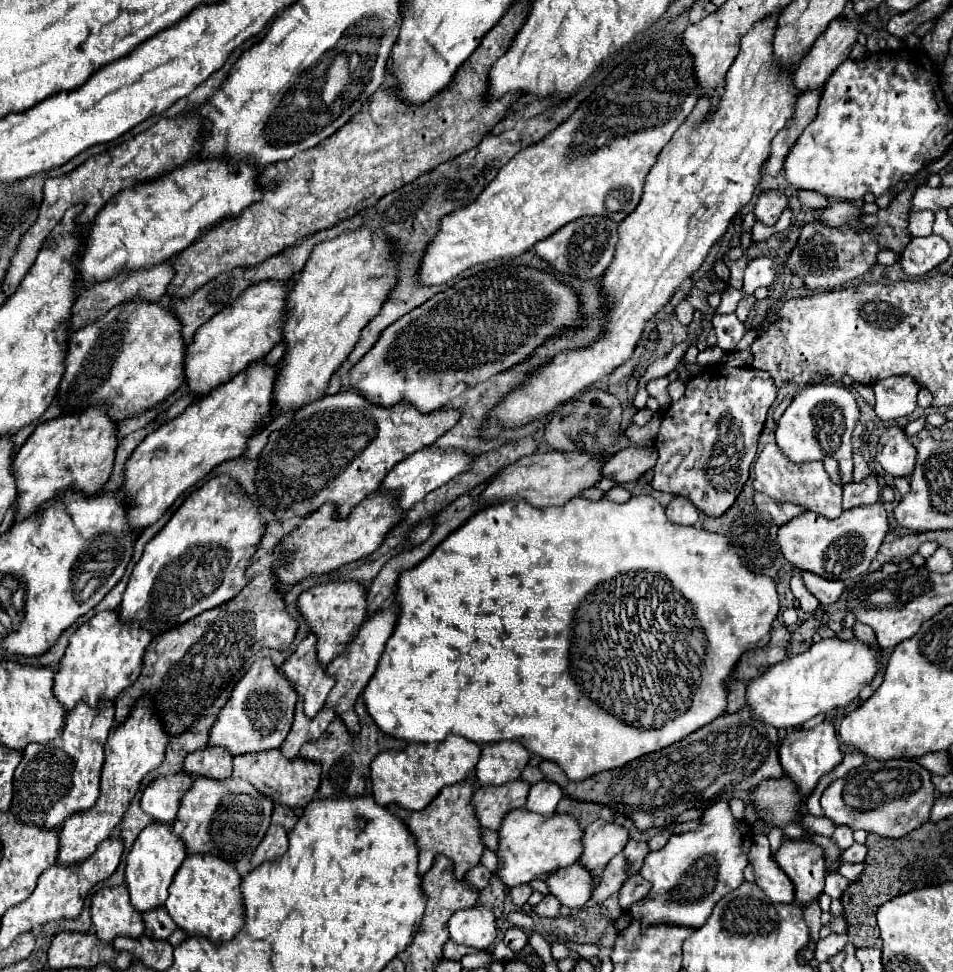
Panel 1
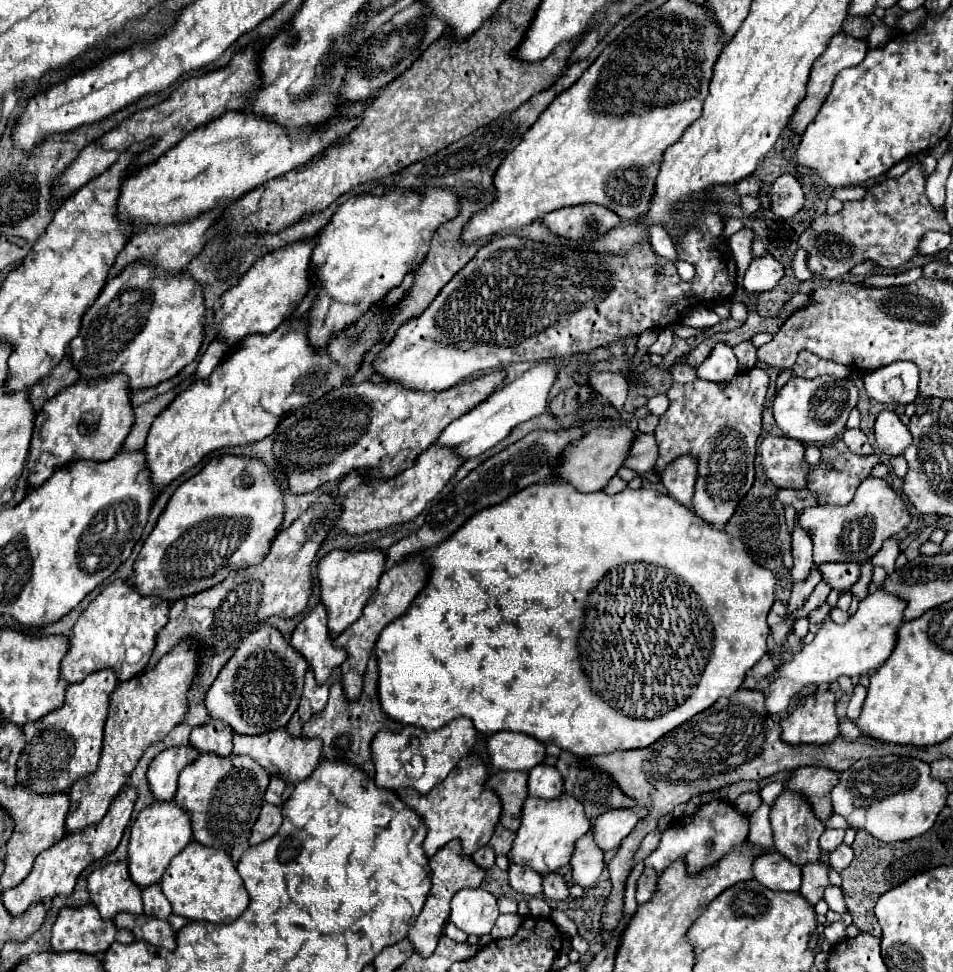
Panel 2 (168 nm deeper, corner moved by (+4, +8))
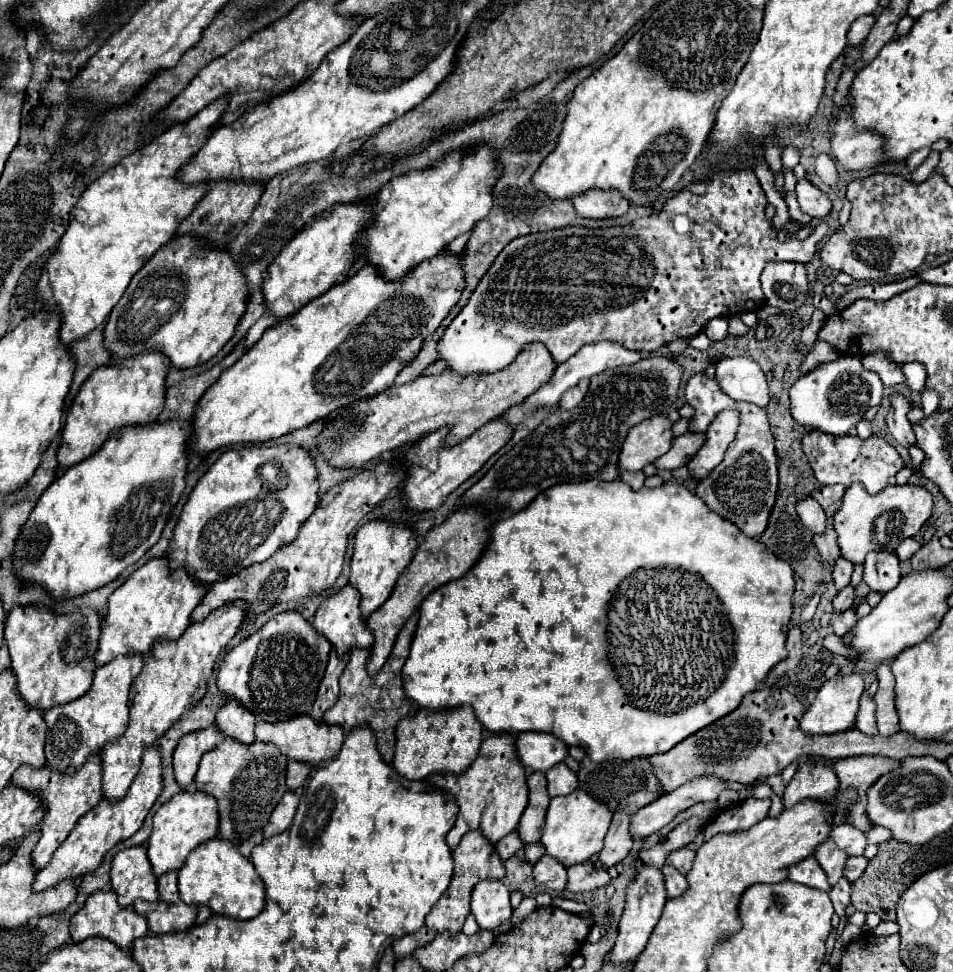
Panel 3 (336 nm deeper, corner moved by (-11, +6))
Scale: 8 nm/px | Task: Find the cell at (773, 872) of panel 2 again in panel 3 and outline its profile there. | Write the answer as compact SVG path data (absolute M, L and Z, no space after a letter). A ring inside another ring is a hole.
M807 856L801 862L793 864L789 868L789 880L811 886L811 888L819 888L819 890L829 890L831 888L823 868L817 864L817 860L813 856Z

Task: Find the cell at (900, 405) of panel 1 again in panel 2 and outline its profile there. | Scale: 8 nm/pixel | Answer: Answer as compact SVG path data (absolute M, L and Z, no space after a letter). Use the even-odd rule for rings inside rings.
M892 362L864 378L866 392L876 402L910 404L918 396L918 368L912 362Z

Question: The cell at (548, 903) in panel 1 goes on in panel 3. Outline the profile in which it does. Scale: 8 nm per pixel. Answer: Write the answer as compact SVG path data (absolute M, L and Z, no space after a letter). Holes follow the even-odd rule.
M591 862L575 864L567 868L567 890L569 892L589 892L599 886L607 886L611 882L611 876L607 870L597 870Z

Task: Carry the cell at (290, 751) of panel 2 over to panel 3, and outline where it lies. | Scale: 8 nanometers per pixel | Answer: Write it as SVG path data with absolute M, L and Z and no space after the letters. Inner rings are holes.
M293 718L293 720L287 720L287 722L275 722L275 724L257 722L255 740L277 746L279 752L283 756L287 756L289 760L297 760L297 762L305 762L309 766L317 766L321 762L333 760L339 754L343 740L345 740L345 734L337 726L317 724L313 718Z

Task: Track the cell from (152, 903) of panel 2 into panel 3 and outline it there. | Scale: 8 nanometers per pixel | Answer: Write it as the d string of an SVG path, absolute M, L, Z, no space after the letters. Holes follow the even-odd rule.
M167 872L163 876L159 876L159 896L163 902L167 904L177 904L181 902L179 892L177 892L177 872Z

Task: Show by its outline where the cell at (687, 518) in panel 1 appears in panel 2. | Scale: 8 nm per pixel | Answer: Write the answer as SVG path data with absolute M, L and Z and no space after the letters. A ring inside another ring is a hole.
M684 454L670 464L666 464L662 476L662 484L668 488L668 494L676 498L680 504L690 506L694 494L694 482L698 472L698 460L692 454Z

